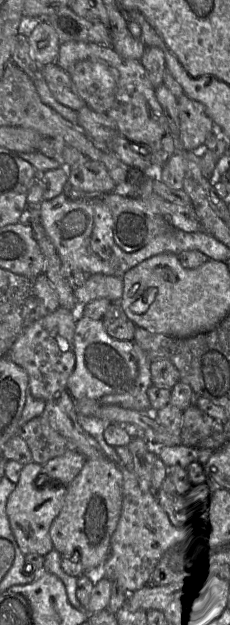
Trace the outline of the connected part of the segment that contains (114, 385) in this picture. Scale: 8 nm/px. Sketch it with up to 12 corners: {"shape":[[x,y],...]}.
{"shape":[[78,315],[75,402],[134,386],[133,341],[112,338],[102,320]]}

